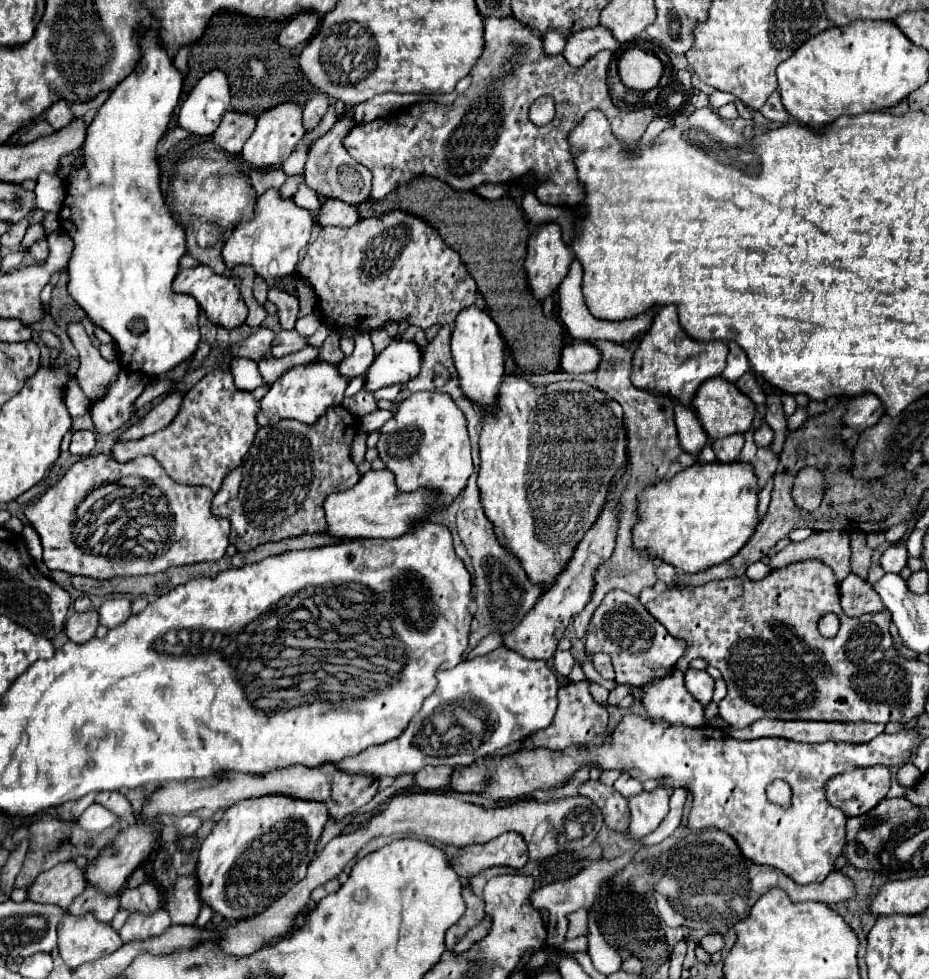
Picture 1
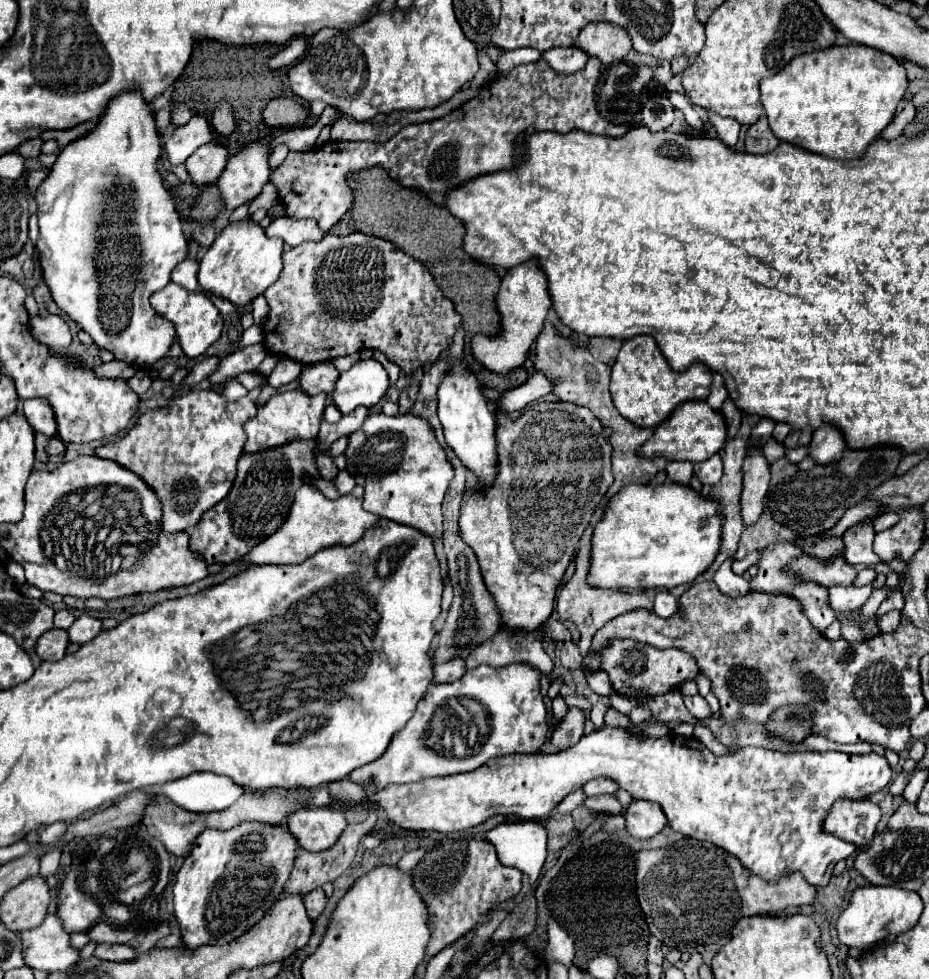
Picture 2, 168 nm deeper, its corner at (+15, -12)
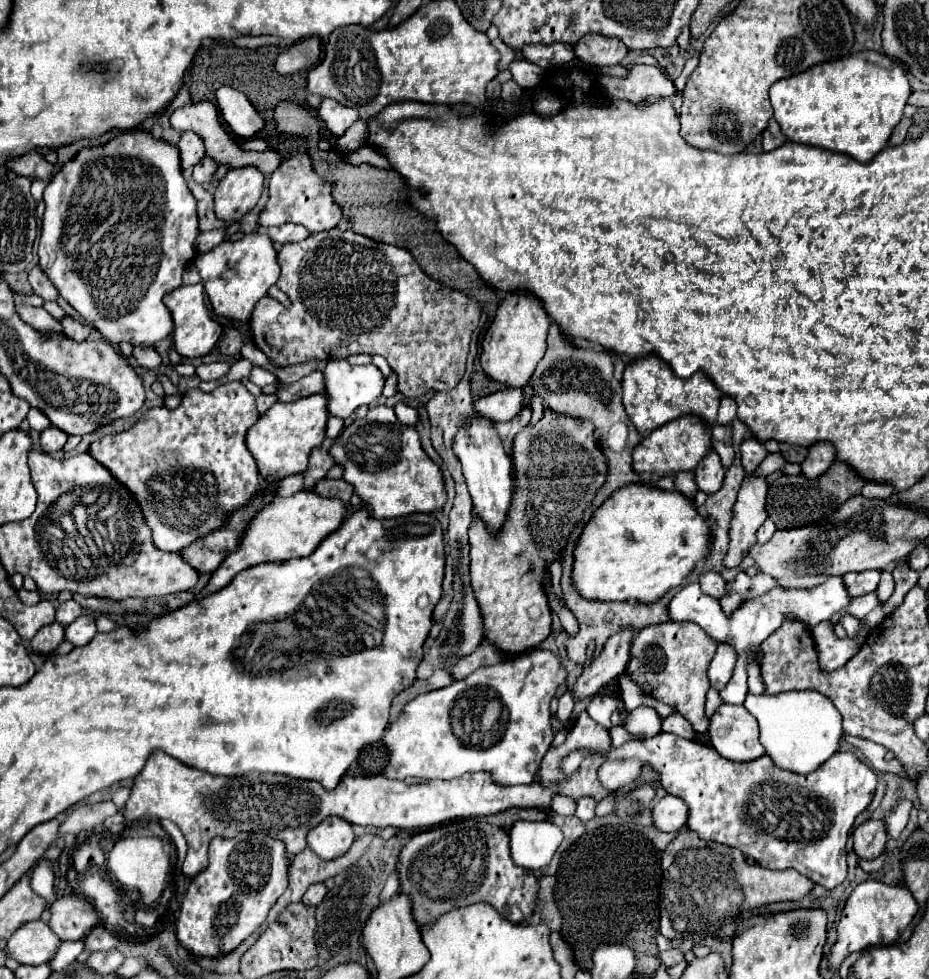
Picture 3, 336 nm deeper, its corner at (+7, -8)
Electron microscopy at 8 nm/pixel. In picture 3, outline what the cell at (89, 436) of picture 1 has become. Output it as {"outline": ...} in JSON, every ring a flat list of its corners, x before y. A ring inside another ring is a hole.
{"outline":[[48,427,40,433,40,445,42,445,42,451,46,453,54,453,54,451,60,451,66,443,68,435,56,427]]}

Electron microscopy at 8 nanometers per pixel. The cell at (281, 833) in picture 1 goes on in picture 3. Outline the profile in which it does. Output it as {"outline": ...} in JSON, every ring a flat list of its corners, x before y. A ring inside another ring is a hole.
{"outline":[[238,833,234,839,216,837,210,843,210,865,198,873,186,891,176,921,178,943,196,957,216,959,232,953,264,921,270,907,286,891,288,865,284,843,262,833]]}

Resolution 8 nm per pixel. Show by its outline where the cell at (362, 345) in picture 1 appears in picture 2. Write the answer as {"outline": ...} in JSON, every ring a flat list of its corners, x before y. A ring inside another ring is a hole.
{"outline":[[332,361,308,365,302,369,300,389,308,395,318,395,320,391,332,393,332,389,336,387,336,377,340,377,340,371,334,367]]}

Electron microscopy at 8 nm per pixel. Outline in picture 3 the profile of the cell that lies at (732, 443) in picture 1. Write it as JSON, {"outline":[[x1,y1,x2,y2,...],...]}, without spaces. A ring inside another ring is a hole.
{"outline":[[710,451,710,453,706,453,702,457,698,467,694,469,694,481,696,481,698,489,704,491,706,495,712,495,722,487,722,483,724,483,724,467,720,463,718,453]]}

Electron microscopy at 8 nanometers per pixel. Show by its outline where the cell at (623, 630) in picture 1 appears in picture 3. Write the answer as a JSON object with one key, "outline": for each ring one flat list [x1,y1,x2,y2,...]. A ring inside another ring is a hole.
{"outline":[[666,621,660,625,644,627,640,633,634,635,634,643,630,647,632,661,626,673,644,689,646,695,650,693,654,699,676,707,678,713,692,723,694,731,704,735,708,733,708,717,704,715,704,697,706,691,710,689,706,669,714,653,716,653,716,641,708,639,706,633,696,623]]}

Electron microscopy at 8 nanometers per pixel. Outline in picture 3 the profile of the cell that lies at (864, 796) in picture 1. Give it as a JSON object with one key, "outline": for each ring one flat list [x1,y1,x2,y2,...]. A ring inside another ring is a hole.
{"outline":[[870,819,858,825,852,833,854,839,854,853,860,859,876,859,886,849,886,825,878,819]]}

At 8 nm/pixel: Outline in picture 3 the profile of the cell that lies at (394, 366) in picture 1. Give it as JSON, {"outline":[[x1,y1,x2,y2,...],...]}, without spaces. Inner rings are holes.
{"outline":[[346,359,328,361,324,369,328,413,346,419,360,405,370,405,382,395,384,379,374,365,350,365]]}

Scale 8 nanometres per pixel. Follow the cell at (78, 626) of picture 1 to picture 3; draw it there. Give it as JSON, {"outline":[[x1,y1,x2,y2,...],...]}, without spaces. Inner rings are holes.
{"outline":[[52,623,46,625,44,629,40,629,40,633,36,633,36,637,32,637,30,641,30,649,34,653,52,653,60,643,64,641,64,627,60,623]]}

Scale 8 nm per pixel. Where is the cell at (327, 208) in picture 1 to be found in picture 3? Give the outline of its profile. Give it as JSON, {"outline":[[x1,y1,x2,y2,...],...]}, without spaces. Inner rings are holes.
{"outline":[[286,223,286,225,280,225,280,227,268,227,268,229,260,229,262,233,266,233,274,243,296,243,296,241,302,241,310,235,308,229,304,229,302,225,296,225,296,223]]}

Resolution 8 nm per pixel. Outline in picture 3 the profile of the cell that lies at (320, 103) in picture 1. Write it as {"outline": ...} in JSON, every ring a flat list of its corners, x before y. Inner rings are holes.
{"outline":[[208,101,192,103,192,105,186,105,186,107,176,109,176,111,170,115,170,125,172,125,178,133,184,133,184,131,200,133,200,137,202,137,202,141,204,141,204,147,206,147,206,155,212,157,218,165,228,165,230,169,244,167,244,165,252,165,252,167,260,169,264,175,270,175,270,173,276,171,278,165,282,163,282,157,280,157,276,151,264,151,264,153,244,151,234,139,230,139,228,131,222,127,222,123,220,123,220,119,218,119,216,107,214,107,212,103,208,103]]}

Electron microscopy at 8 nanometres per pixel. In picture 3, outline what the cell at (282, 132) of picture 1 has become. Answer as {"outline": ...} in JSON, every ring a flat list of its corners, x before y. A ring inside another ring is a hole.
{"outline":[[256,167,228,171,214,193,214,213,222,221,238,221,246,215,262,195,264,175]]}

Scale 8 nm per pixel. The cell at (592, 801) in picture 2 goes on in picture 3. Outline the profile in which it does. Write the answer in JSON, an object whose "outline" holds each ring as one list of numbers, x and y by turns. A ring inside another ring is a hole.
{"outline":[[582,797,576,801,576,817,582,819,582,821,590,821,594,817,594,807,596,807,596,801,590,799,590,797]]}

